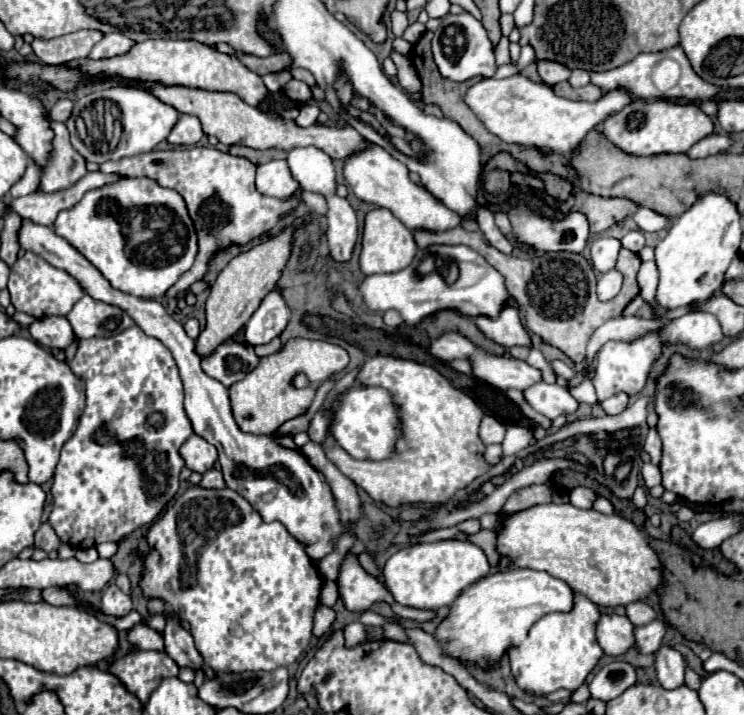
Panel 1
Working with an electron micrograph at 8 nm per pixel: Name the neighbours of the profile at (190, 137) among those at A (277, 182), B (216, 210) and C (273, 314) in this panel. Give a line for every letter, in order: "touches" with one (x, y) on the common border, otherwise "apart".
A: apart
B: touches (185, 146)
C: apart

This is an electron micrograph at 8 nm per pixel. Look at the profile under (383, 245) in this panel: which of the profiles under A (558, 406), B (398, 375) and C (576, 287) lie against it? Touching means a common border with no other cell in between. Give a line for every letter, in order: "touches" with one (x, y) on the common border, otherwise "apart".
A: apart
B: apart
C: touches (415, 239)

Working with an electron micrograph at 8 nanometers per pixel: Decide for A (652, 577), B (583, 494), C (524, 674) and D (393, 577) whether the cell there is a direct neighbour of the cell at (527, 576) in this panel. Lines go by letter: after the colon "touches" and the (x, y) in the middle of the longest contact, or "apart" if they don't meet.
A: touches (549, 575)
B: apart
C: touches (541, 617)
D: touches (470, 585)

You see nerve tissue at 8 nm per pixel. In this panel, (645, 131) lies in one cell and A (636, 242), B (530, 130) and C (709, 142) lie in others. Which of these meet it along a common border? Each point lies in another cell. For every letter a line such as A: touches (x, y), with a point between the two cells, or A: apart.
A: apart
B: touches (617, 111)
C: touches (700, 139)

